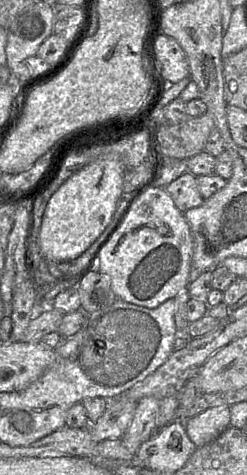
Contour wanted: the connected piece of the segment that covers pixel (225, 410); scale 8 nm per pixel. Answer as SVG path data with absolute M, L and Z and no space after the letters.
M230 406L210 407L185 421L189 439L202 447L215 440L230 426Z

